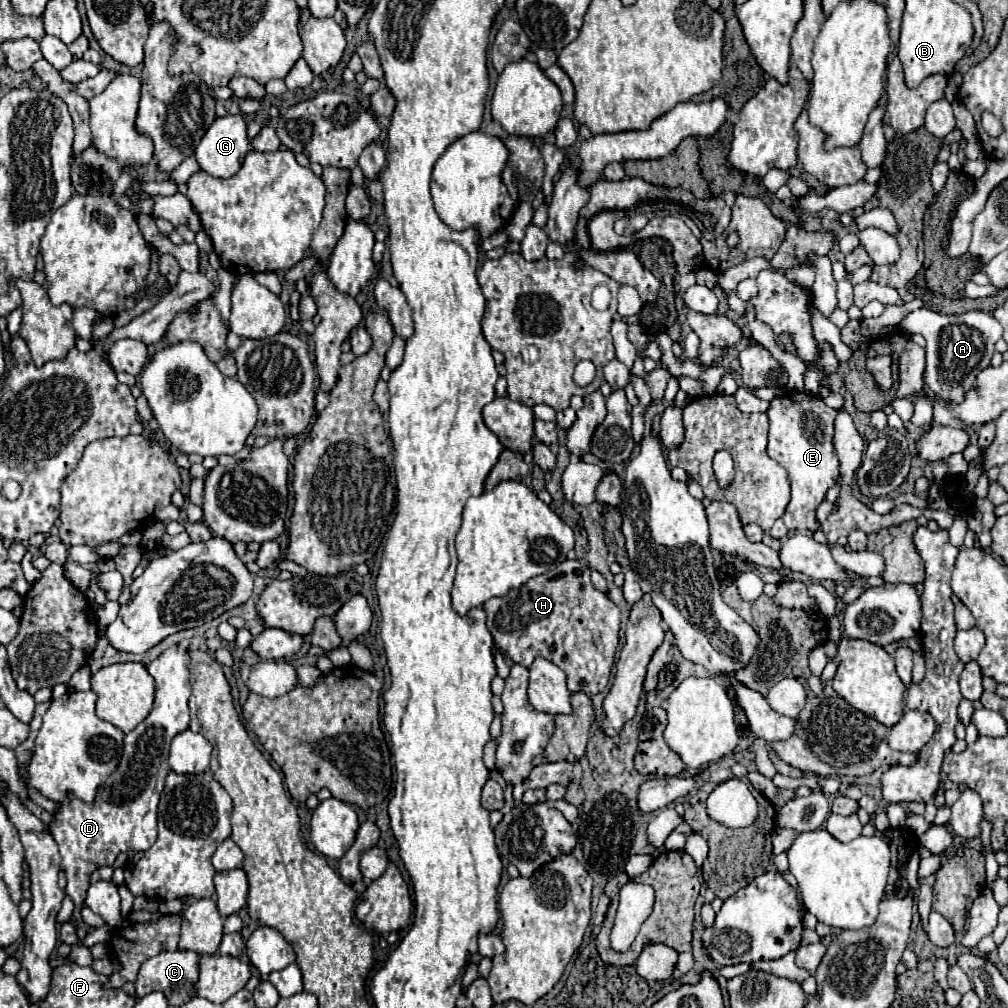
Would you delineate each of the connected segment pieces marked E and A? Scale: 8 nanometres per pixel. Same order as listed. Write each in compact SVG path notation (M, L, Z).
M794 392L774 398L766 414L770 418L768 456L788 470L788 478L792 484L792 500L784 516L772 526L770 536L780 540L794 530L816 532L820 530L820 522L816 520L816 508L820 506L826 492L836 484L840 476L838 472L840 462L832 444L836 410L828 408L824 400L818 396L812 398L806 392Z
M920 308L910 312L902 322L900 328L904 332L920 332L926 338L926 370L924 370L924 384L926 394L916 400L912 422L916 426L930 426L932 424L932 404L934 402L948 402L960 404L964 402L966 394L974 390L976 376L990 366L994 344L1002 338L1002 326L992 314L986 312L966 312L960 316L944 316L930 312L928 308Z

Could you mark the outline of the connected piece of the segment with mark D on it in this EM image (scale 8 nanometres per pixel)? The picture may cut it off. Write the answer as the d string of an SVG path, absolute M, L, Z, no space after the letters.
M178 646L168 648L152 664L148 664L148 672L156 680L154 708L142 724L124 736L124 752L118 770L110 782L98 788L96 800L92 804L86 804L80 798L68 794L68 802L58 804L54 820L48 824L48 830L60 848L62 870L68 878L66 894L74 900L76 906L84 904L90 874L96 868L114 866L114 860L120 852L148 850L158 836L158 800L170 770L166 764L166 752L174 736L188 730L190 726L188 652L180 652Z

